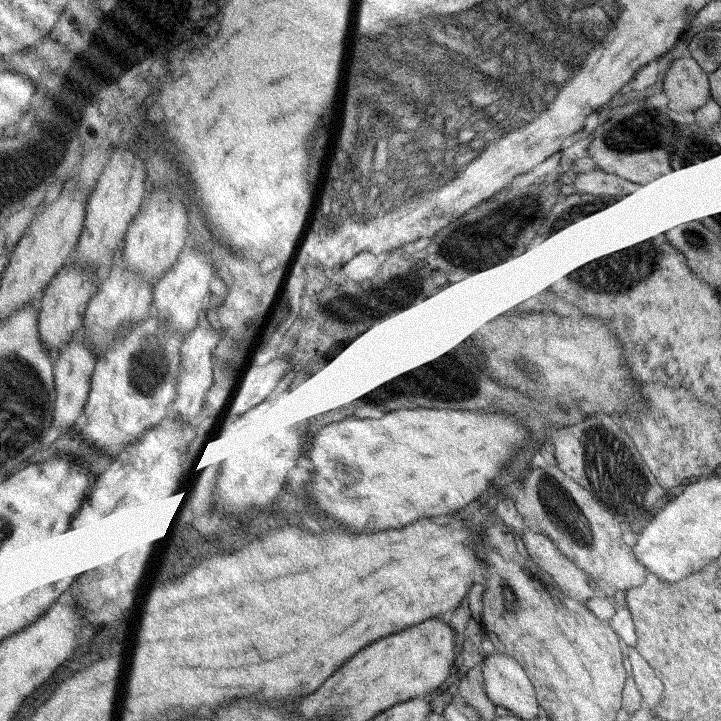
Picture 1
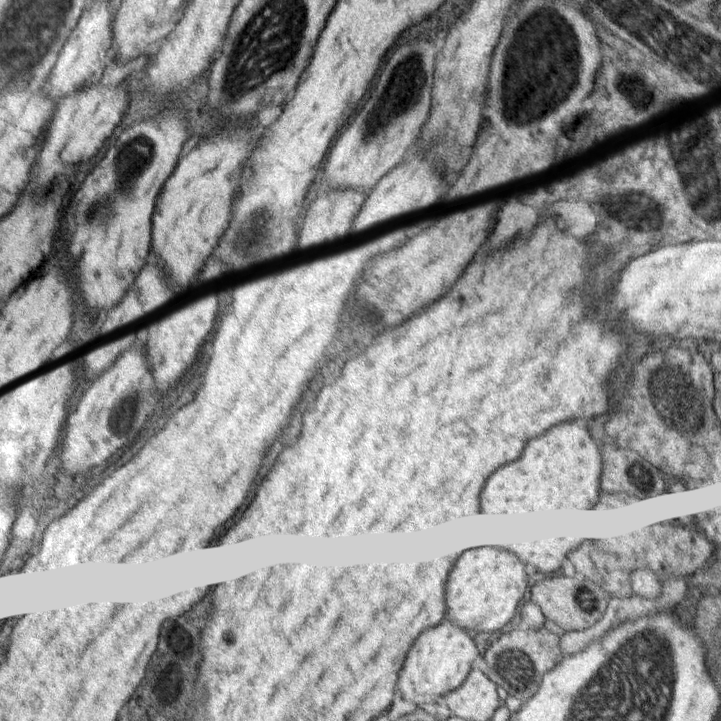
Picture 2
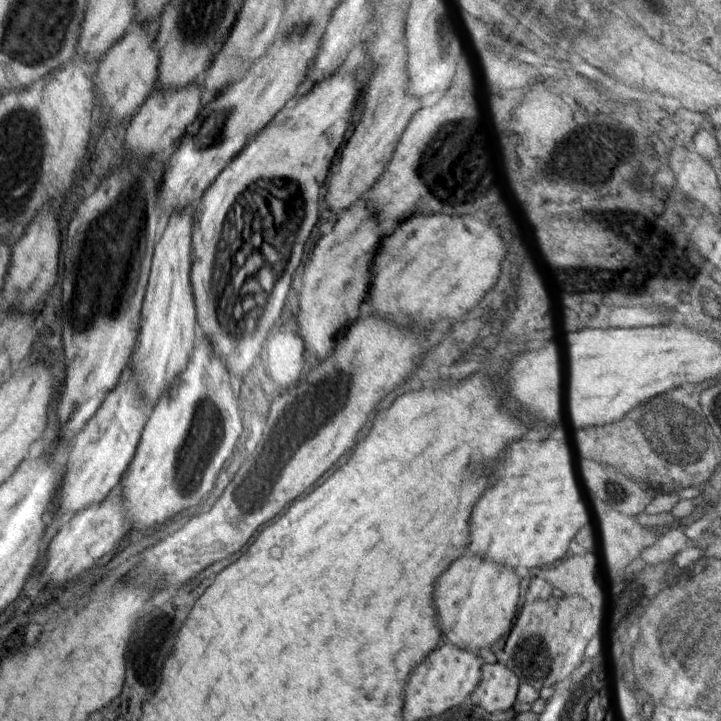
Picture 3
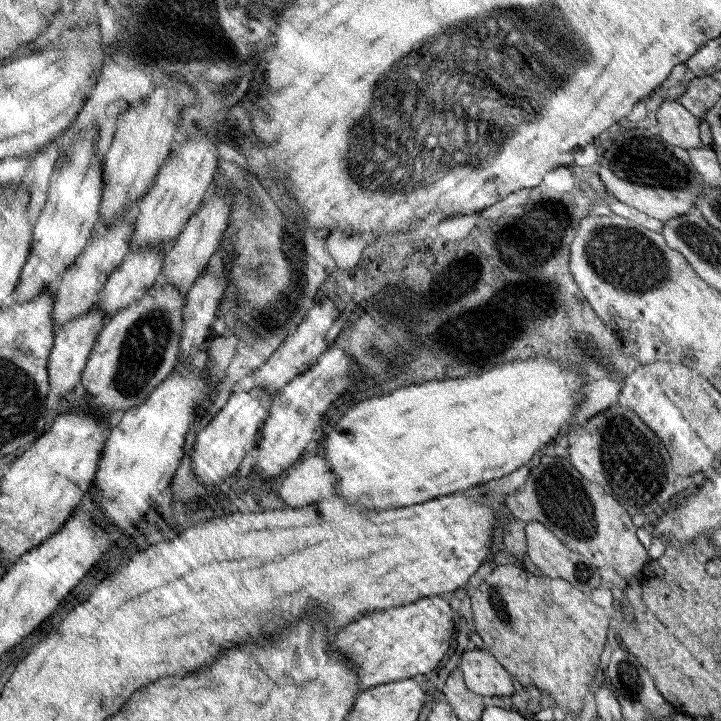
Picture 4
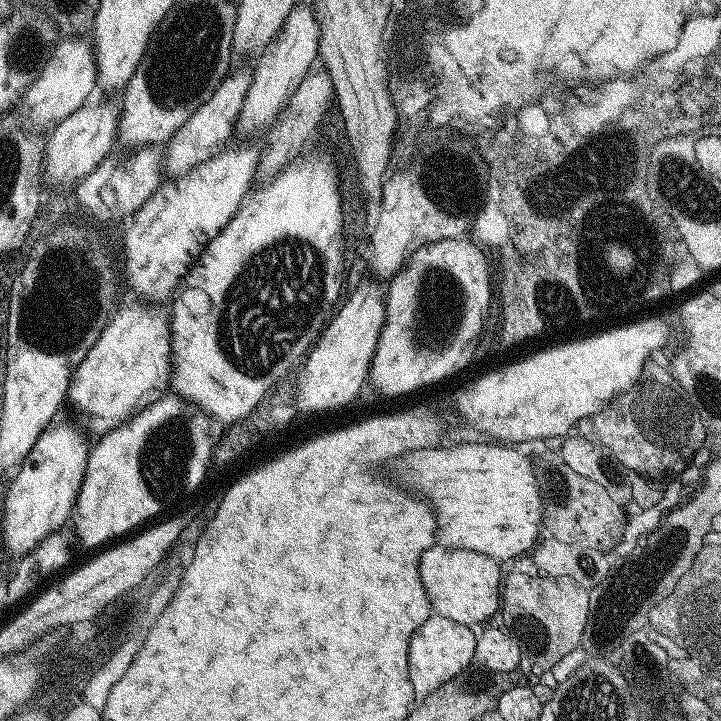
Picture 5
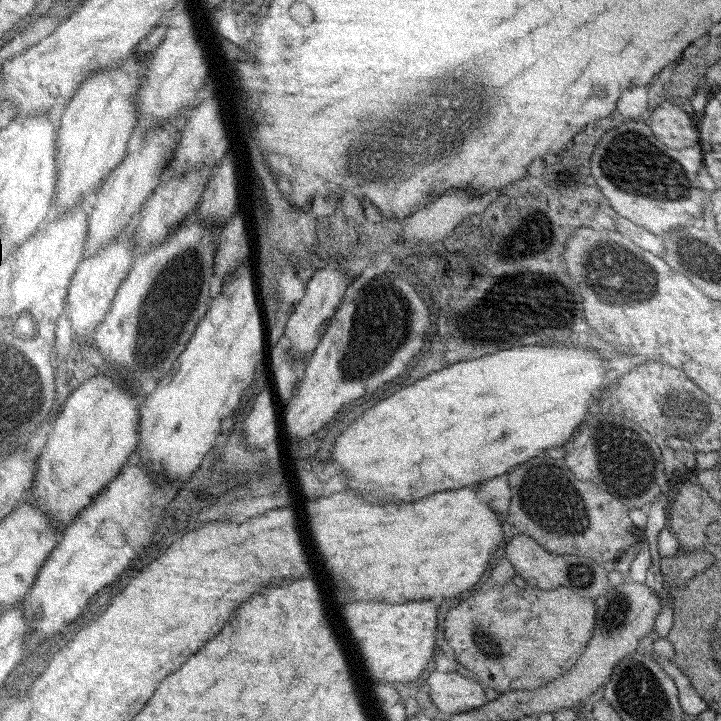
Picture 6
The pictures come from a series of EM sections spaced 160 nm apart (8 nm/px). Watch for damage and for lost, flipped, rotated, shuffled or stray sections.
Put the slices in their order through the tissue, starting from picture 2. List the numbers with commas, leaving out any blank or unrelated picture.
2, 3, 5, 6, 4, 1

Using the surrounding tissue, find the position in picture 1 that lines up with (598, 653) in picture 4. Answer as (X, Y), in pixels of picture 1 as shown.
(616, 666)

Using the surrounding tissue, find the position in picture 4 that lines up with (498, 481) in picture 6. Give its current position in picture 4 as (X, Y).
(518, 478)

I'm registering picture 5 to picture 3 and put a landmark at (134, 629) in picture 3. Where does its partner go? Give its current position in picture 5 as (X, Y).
(108, 605)

